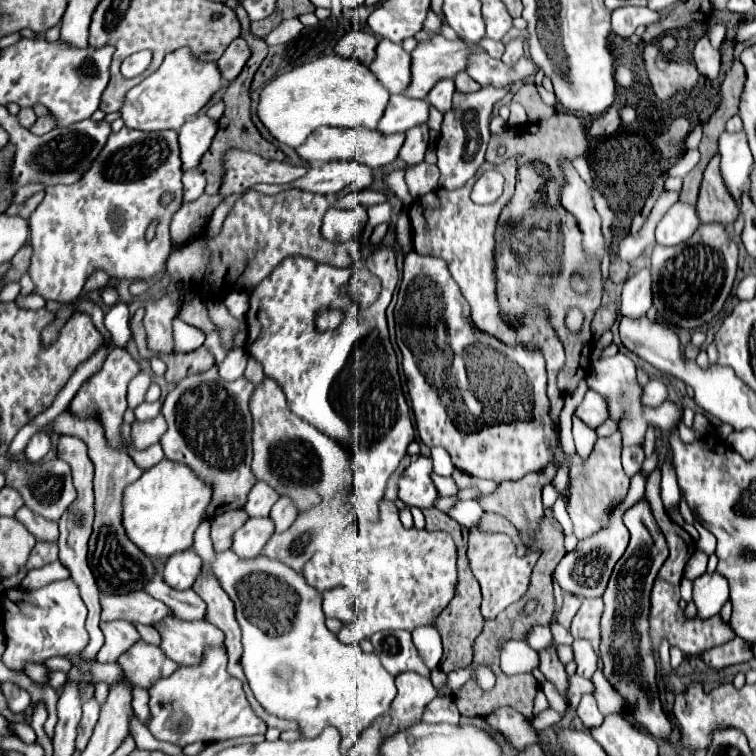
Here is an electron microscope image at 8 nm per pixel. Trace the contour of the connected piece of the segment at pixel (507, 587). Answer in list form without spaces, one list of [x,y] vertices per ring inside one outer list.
[[[478,526],[469,529],[468,560],[474,576],[482,586],[482,616],[496,618],[504,608],[518,602],[530,582],[530,572],[534,568],[540,551],[530,551],[524,556],[516,555],[516,546],[505,534],[486,534]]]

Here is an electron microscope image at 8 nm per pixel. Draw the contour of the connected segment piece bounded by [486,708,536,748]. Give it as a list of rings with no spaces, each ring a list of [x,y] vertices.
[[[500,708],[494,714],[486,716],[486,720],[500,730],[506,740],[516,748],[526,748],[530,744],[536,744],[536,732],[524,722],[524,716],[514,712],[512,708]]]

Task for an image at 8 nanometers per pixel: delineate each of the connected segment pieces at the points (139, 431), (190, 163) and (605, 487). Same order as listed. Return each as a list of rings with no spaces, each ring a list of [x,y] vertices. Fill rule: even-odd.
[[[158,414],[156,418],[146,420],[146,422],[134,422],[132,424],[132,440],[134,440],[136,448],[144,450],[152,444],[158,444],[166,430],[168,430],[168,424],[162,418],[162,414]]]
[[[204,114],[188,120],[182,126],[178,136],[180,136],[180,150],[182,150],[180,158],[182,158],[184,170],[196,168],[200,164],[200,158],[210,148],[214,134],[216,134],[216,122],[212,122]]]
[[[614,432],[612,436],[596,442],[592,454],[586,460],[582,460],[578,452],[574,452],[572,458],[568,458],[568,468],[570,482],[566,510],[574,524],[574,536],[586,538],[588,534],[594,534],[604,526],[612,506],[624,500],[630,486],[630,478],[624,474],[620,464],[620,432]]]

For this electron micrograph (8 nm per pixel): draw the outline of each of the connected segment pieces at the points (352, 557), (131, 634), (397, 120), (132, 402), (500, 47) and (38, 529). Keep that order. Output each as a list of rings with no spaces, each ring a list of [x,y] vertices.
[[[380,502],[380,520],[368,522],[364,514],[358,514],[358,520],[352,524],[342,524],[342,520],[332,518],[328,526],[322,526],[311,537],[317,537],[320,550],[332,558],[336,566],[344,570],[344,588],[358,598],[358,618],[364,634],[370,638],[380,630],[408,630],[412,632],[418,626],[434,626],[438,614],[448,606],[456,588],[456,546],[452,538],[444,532],[426,532],[426,530],[406,530],[398,518],[398,508],[394,502]]]
[[[102,622],[102,632],[106,642],[96,654],[98,662],[116,662],[116,658],[124,654],[124,650],[128,650],[136,640],[140,640],[138,630],[130,622]]]
[[[394,94],[388,102],[388,110],[384,112],[384,118],[380,120],[378,128],[384,134],[406,132],[414,126],[426,124],[428,114],[430,114],[428,100],[416,100],[416,98],[404,96],[404,94]]]
[[[146,372],[138,374],[130,382],[130,386],[128,386],[128,406],[130,408],[136,408],[136,406],[140,406],[144,402],[144,396],[146,396],[150,384],[152,384],[152,376],[146,374]]]
[[[482,38],[480,42],[478,42],[478,46],[486,52],[486,54],[490,54],[492,58],[500,58],[502,54],[504,54],[504,44],[500,42],[500,40],[490,40],[490,38]]]
[[[22,506],[14,518],[20,520],[36,536],[36,540],[56,540],[58,538],[58,524],[52,520],[40,518],[38,514],[32,514],[32,510],[28,510],[26,506]]]

